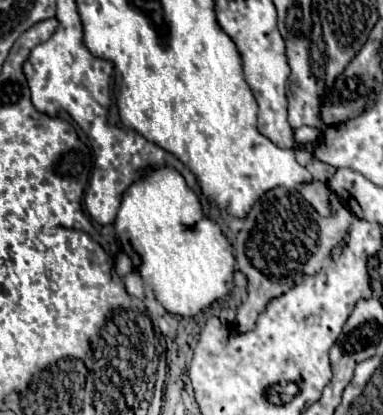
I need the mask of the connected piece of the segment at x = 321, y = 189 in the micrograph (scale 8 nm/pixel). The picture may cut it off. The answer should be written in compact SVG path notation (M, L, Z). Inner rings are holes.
M313 181L307 185L301 185L301 195L313 205L313 209L321 215L321 217L329 217L331 211L327 207L327 185L321 181Z

